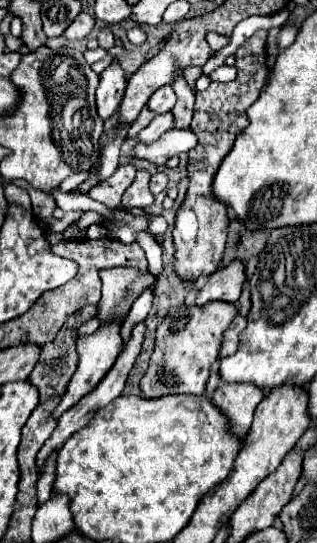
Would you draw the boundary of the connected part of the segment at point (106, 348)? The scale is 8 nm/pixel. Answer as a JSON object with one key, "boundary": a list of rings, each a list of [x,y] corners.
{"boundary":[[[101,326],[95,334],[91,336],[81,336],[77,340],[77,352],[79,352],[79,366],[67,386],[67,392],[63,394],[59,406],[53,412],[53,418],[59,418],[63,412],[67,412],[69,408],[73,408],[83,396],[87,396],[91,390],[95,390],[95,386],[105,378],[105,374],[111,370],[111,366],[115,364],[117,356],[121,350],[121,336],[119,336],[119,326]]]}

